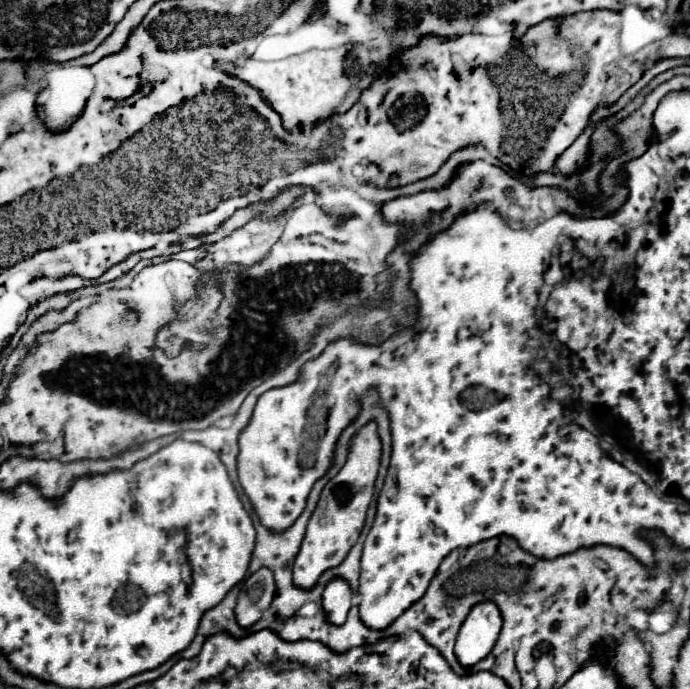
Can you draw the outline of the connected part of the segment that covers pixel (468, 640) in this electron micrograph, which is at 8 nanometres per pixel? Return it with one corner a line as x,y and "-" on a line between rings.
482,601
470,609
468,617
464,619
458,631
454,647
454,653
462,663
462,667
472,667
492,651
500,627
502,617
494,601

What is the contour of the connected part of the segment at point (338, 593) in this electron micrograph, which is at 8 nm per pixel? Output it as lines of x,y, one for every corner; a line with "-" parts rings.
332,579
322,593
322,607
326,619
334,625
342,625
346,621
348,609
352,607
352,589
344,579

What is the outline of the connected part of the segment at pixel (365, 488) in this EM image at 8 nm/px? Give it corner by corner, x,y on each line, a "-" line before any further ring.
370,421
352,437
348,445
346,465
322,489
320,501
308,521
300,553
294,561
294,583
298,587
310,589
326,569
340,565
344,557
348,555
350,547
360,537
366,511
374,493
374,481
380,467
380,455
382,455
382,445
378,437
378,427
374,421

